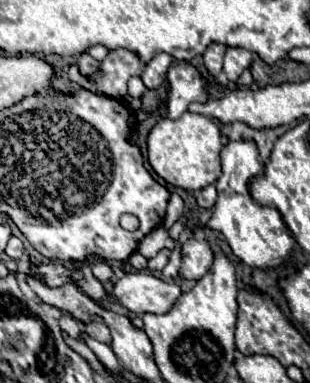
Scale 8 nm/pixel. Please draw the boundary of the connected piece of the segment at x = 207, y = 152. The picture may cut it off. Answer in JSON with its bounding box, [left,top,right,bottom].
[148,111,220,191]

